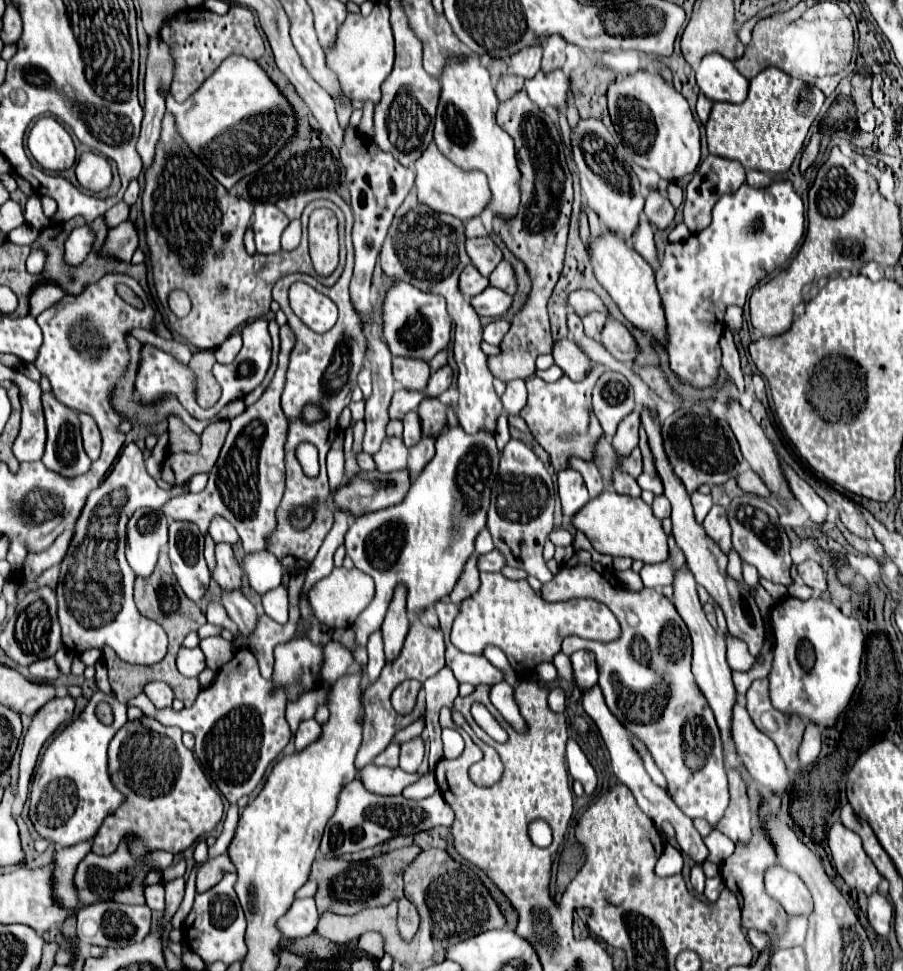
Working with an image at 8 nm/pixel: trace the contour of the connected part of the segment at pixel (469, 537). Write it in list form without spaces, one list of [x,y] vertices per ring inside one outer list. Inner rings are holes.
[[[460,425],[448,427],[446,433],[438,435],[434,459],[424,467],[422,475],[412,483],[412,489],[410,489],[408,497],[404,499],[404,503],[400,503],[396,507],[372,511],[372,513],[362,513],[352,521],[352,525],[346,533],[346,543],[344,543],[346,555],[354,561],[356,569],[370,575],[376,583],[376,595],[374,595],[370,607],[366,607],[364,613],[360,613],[360,617],[352,625],[352,629],[356,633],[356,641],[360,645],[366,645],[368,637],[376,629],[380,629],[396,585],[402,583],[406,587],[408,613],[412,613],[412,615],[420,615],[424,609],[446,599],[446,595],[452,593],[452,589],[456,587],[456,583],[464,571],[468,557],[474,553],[474,541],[476,541],[478,533],[486,527],[490,489],[492,489],[492,483],[494,483],[494,477],[498,471],[498,459],[500,459],[500,453],[496,449],[494,435],[484,435],[484,431],[480,435],[466,435],[460,429]],[[460,503],[480,503],[480,505],[470,513],[470,509],[468,507],[462,509]]]

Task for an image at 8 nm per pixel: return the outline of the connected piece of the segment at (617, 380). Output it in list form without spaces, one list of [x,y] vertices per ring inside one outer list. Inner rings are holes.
[[[606,371],[596,381],[594,387],[594,413],[606,431],[606,437],[612,437],[620,421],[630,415],[636,407],[634,391],[628,379],[622,373]]]

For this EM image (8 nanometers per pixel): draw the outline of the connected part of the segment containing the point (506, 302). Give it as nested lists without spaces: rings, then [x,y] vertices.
[[[488,287],[480,295],[472,297],[472,307],[476,309],[478,315],[488,315],[488,317],[502,317],[512,305],[512,295],[498,287]]]

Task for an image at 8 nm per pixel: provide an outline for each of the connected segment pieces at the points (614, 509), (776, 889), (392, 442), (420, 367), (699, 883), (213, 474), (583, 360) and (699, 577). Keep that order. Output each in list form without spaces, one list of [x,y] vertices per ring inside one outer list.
[[[604,491],[574,515],[572,525],[586,533],[596,551],[612,557],[630,557],[642,563],[664,563],[670,557],[668,535],[662,529],[662,521],[652,515],[650,505],[640,497],[634,499],[628,495],[616,495],[614,491]]]
[[[776,865],[766,871],[766,891],[772,899],[776,899],[788,915],[804,915],[812,913],[812,897],[810,891],[804,887],[804,881],[786,871],[784,867]]]
[[[386,437],[380,451],[374,455],[378,471],[392,473],[398,469],[406,469],[408,449],[400,437]]]
[[[394,357],[392,371],[394,371],[394,379],[404,389],[412,389],[412,391],[424,391],[432,373],[426,361],[410,359],[410,357]]]
[[[694,865],[692,867],[692,875],[690,875],[690,883],[692,883],[692,887],[694,887],[694,891],[698,893],[698,895],[702,895],[702,891],[704,891],[704,873],[702,873],[702,867],[700,865]]]
[[[288,323],[280,327],[280,343],[282,343],[282,347],[280,347],[280,357],[278,357],[278,369],[276,369],[276,375],[274,375],[272,383],[268,385],[264,395],[254,405],[246,407],[246,411],[242,415],[238,415],[238,417],[234,417],[230,421],[232,427],[228,431],[226,443],[222,447],[222,451],[220,451],[218,461],[216,461],[216,467],[212,467],[212,471],[210,471],[210,479],[208,479],[206,489],[202,493],[188,493],[188,495],[172,497],[164,505],[164,513],[168,517],[172,517],[176,521],[196,523],[204,537],[208,535],[208,527],[210,527],[212,519],[214,517],[224,517],[238,531],[238,535],[242,539],[242,545],[244,545],[244,551],[248,555],[268,551],[268,537],[276,531],[276,509],[278,509],[282,493],[284,493],[284,443],[286,443],[290,419],[284,415],[284,411],[280,407],[280,397],[282,397],[284,383],[286,383],[286,371],[288,371],[290,353],[292,353],[294,343],[296,343],[296,335],[290,331]]]
[[[562,339],[558,343],[554,343],[554,351],[552,351],[554,363],[572,379],[572,381],[580,381],[584,379],[584,375],[590,373],[590,369],[594,367],[594,363],[590,361],[590,357],[572,341]]]
[[[642,407],[640,409],[640,421],[642,421],[642,427],[644,427],[646,435],[648,435],[648,443],[650,443],[652,455],[654,455],[654,465],[656,465],[656,471],[658,471],[658,475],[662,479],[662,485],[664,485],[664,497],[672,505],[672,533],[676,537],[678,547],[682,549],[682,553],[686,557],[686,565],[692,571],[696,583],[702,585],[708,591],[710,599],[714,603],[718,603],[720,609],[724,611],[724,617],[728,621],[728,633],[732,637],[738,637],[738,639],[746,641],[746,645],[750,649],[750,655],[758,657],[760,651],[762,651],[762,647],[764,647],[764,639],[766,639],[764,621],[762,621],[762,615],[758,611],[758,605],[756,605],[754,597],[750,595],[750,591],[744,587],[744,583],[742,581],[736,581],[736,579],[732,579],[728,575],[728,571],[726,571],[726,565],[728,565],[726,553],[718,547],[718,543],[714,543],[714,539],[710,539],[704,533],[702,523],[696,523],[694,513],[692,513],[692,505],[690,505],[690,495],[688,495],[686,487],[680,483],[680,477],[674,475],[672,465],[668,461],[668,455],[664,451],[662,423],[660,423],[658,415],[652,413],[648,407]]]

